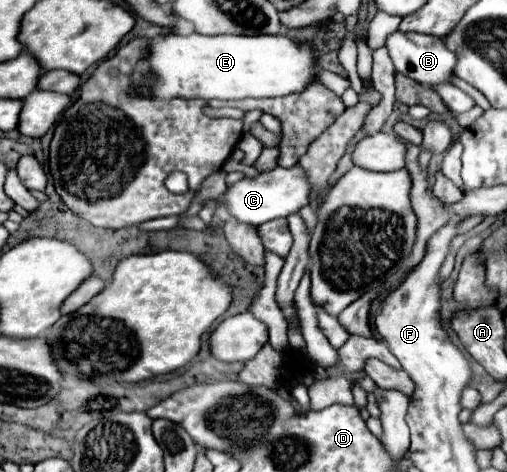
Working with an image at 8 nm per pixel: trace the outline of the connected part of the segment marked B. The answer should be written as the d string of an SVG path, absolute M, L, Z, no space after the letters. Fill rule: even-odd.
M393 32L387 36L385 40L385 48L395 64L395 70L399 74L405 74L413 80L417 80L423 86L435 86L435 84L443 84L449 82L449 78L453 76L453 66L457 62L457 56L453 52L449 52L443 44L441 38L437 36L429 36L429 34L417 34L417 32Z

